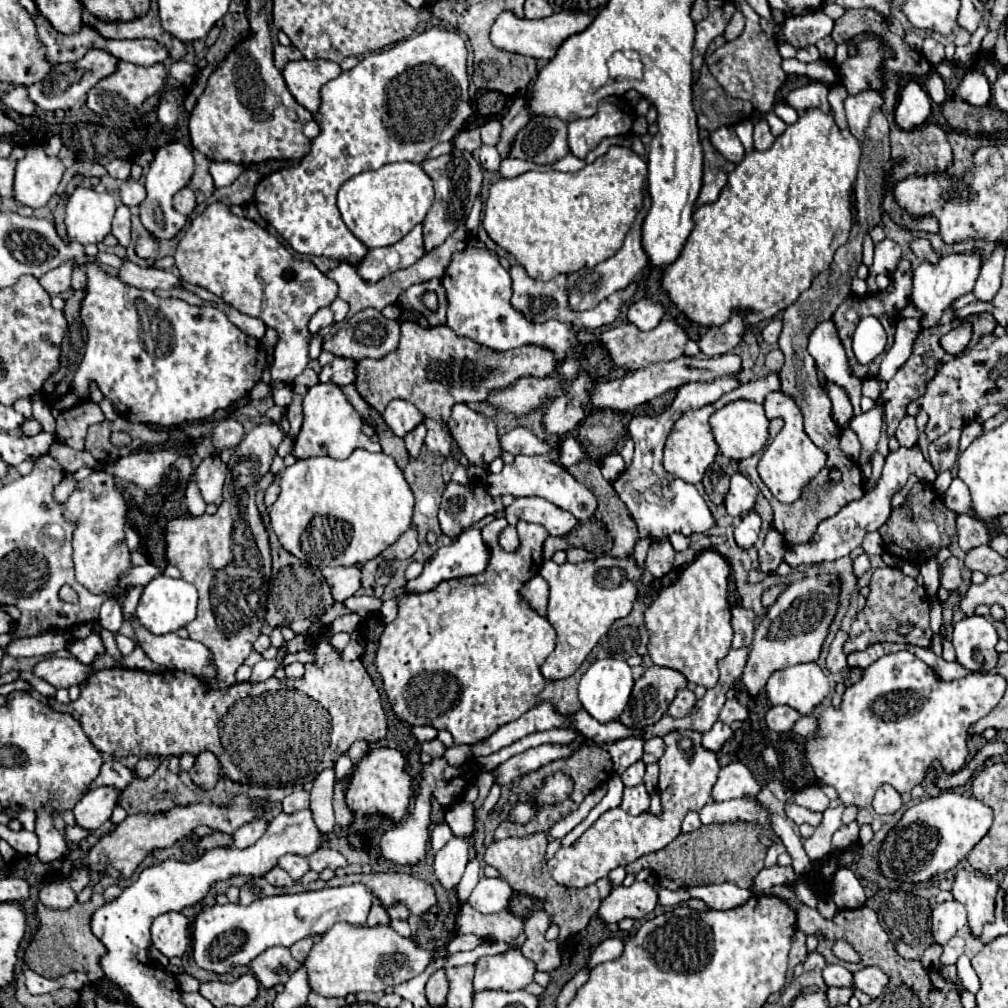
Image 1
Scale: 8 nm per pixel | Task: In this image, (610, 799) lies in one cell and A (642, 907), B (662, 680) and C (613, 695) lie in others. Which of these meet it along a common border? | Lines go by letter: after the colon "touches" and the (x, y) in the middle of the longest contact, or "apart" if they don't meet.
A: apart
B: apart
C: apart

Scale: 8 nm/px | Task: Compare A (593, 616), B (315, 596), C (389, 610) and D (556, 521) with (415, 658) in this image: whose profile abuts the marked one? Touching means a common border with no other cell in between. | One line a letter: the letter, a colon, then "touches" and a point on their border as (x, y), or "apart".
A: touches (552, 650)
B: apart
C: touches (396, 614)
D: touches (534, 523)

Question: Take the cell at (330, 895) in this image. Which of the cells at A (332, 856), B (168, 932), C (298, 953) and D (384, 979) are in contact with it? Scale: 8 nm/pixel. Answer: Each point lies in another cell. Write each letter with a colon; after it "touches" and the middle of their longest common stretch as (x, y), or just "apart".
A: apart
B: touches (190, 937)
C: touches (301, 939)
D: touches (338, 922)

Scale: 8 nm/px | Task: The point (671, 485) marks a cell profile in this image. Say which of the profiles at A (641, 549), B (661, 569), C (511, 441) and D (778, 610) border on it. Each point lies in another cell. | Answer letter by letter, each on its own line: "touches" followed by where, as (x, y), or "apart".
A: touches (647, 537)
B: touches (660, 539)
C: apart
D: apart

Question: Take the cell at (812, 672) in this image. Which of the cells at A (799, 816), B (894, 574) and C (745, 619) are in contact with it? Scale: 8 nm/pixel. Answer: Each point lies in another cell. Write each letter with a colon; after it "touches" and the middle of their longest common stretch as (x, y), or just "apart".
A: apart
B: apart
C: apart

